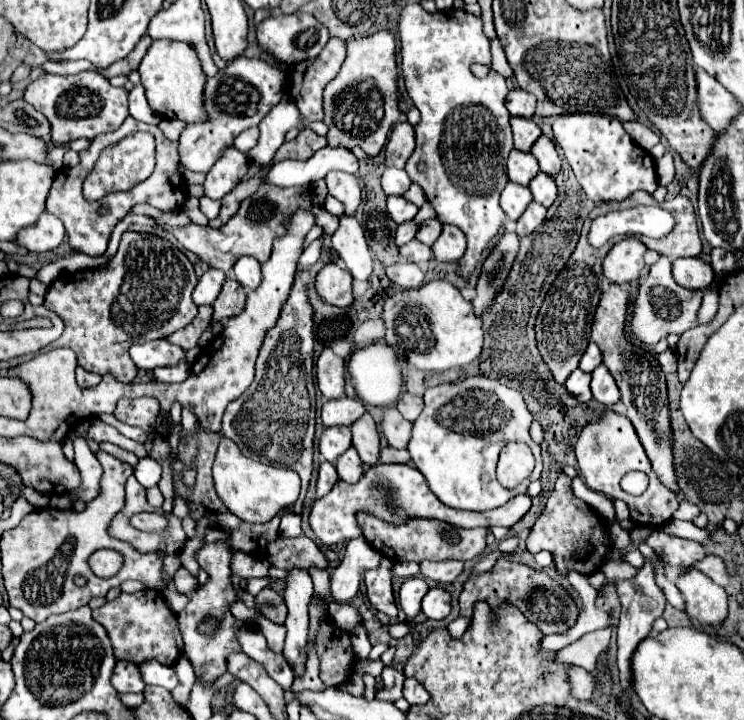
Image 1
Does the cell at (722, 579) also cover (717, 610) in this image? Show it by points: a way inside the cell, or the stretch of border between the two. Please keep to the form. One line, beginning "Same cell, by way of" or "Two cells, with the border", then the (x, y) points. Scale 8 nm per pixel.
Two cells, with the border (680, 575), (684, 575), (692, 570), (699, 570), (702, 574), (708, 576), (710, 580), (718, 584), (718, 586), (726, 588)

